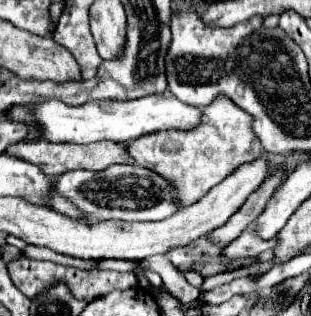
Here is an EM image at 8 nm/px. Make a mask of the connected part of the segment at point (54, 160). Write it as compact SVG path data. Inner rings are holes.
M16 141L6 149L8 155L20 157L28 163L36 163L36 167L40 167L40 171L44 171L46 175L60 175L64 171L70 169L92 169L92 171L100 171L112 163L134 163L132 157L126 153L124 145L112 143L112 141L98 141L98 143L88 143L88 145L74 145L74 143L48 143L48 141Z

